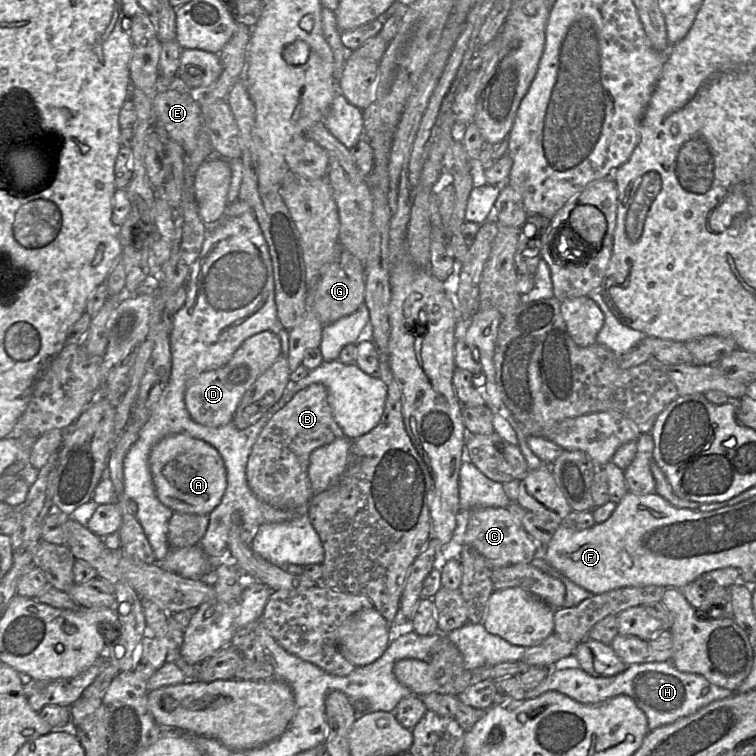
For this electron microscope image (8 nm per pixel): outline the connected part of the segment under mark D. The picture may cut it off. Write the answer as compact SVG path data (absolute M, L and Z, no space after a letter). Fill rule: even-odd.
M271 330L247 338L224 366L202 372L188 382L185 405L191 418L199 424L213 428L231 422L246 391L276 361L280 354L280 338Z

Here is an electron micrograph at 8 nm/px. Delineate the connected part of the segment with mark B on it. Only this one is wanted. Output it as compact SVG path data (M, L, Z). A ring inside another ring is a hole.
M313 383L297 392L292 399L267 422L249 455L246 478L255 496L278 509L294 509L308 505L313 496L308 476L311 453L344 433L333 417L324 385Z

